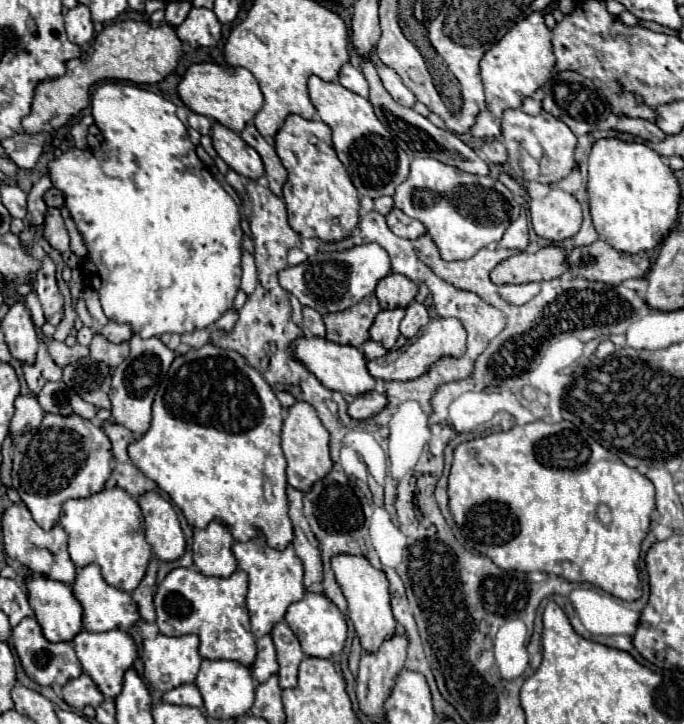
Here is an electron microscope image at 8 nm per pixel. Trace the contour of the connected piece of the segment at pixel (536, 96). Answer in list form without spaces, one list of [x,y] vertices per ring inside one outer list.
[[[536,90],[532,96],[528,96],[528,98],[522,100],[522,110],[524,110],[526,114],[540,114],[540,112],[542,112],[540,100],[542,100],[542,92]]]

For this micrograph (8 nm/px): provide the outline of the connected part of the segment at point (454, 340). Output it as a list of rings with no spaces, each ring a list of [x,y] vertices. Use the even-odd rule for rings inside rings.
[[[434,318],[428,326],[424,326],[414,338],[410,338],[400,350],[388,352],[386,356],[378,360],[368,362],[368,372],[374,378],[380,380],[414,380],[426,374],[426,370],[442,360],[444,356],[448,358],[460,358],[466,352],[466,330],[458,318]]]

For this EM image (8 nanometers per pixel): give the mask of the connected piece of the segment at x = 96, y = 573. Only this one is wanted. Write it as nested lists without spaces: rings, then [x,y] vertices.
[[[90,564],[90,566],[78,568],[76,580],[70,584],[70,588],[72,588],[72,594],[76,596],[76,600],[84,608],[84,614],[82,614],[84,630],[90,630],[90,632],[106,632],[112,628],[124,628],[126,630],[134,622],[140,620],[136,602],[130,598],[128,592],[122,592],[122,590],[106,584],[106,580],[100,574],[100,566]]]

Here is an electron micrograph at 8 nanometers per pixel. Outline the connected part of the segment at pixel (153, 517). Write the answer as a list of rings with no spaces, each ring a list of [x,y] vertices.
[[[144,492],[138,496],[138,504],[146,520],[146,540],[152,552],[160,560],[178,560],[186,542],[172,504],[158,492]]]

